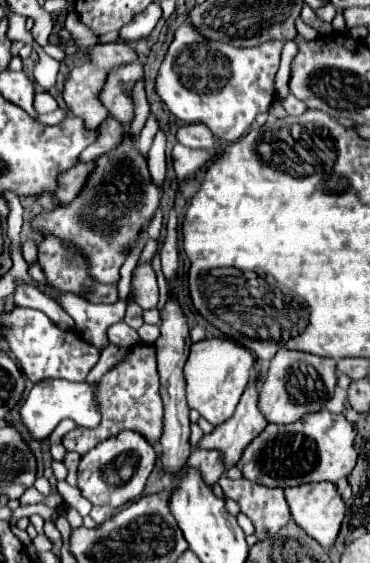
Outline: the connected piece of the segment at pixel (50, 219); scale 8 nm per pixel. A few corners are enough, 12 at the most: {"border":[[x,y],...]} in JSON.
{"border":[[134,141],[96,159],[78,199],[34,219],[118,283],[158,205]]}

